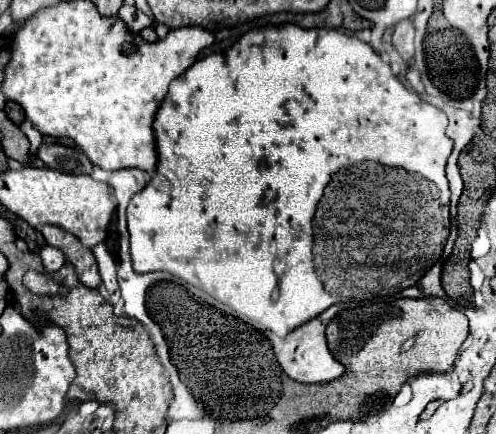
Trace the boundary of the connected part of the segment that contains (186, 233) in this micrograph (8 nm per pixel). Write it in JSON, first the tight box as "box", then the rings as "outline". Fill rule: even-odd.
{"box":[127,24,453,336],"outline":[[[265,24],[259,28],[251,28],[243,34],[229,50],[209,54],[197,60],[183,78],[175,78],[169,86],[169,92],[163,104],[157,110],[153,128],[157,138],[157,170],[151,182],[139,190],[127,208],[127,228],[131,234],[131,254],[133,254],[133,270],[139,274],[145,272],[169,272],[185,282],[201,288],[209,296],[219,302],[231,306],[233,310],[249,316],[251,320],[263,324],[277,336],[289,334],[293,328],[309,322],[323,310],[333,304],[339,304],[341,298],[337,294],[329,294],[325,284],[315,272],[313,266],[313,210],[323,195],[325,186],[331,181],[331,176],[345,166],[353,166],[353,162],[381,162],[381,166],[397,166],[401,170],[409,170],[409,174],[421,174],[421,178],[429,178],[429,182],[437,182],[437,190],[441,190],[441,210],[449,214],[449,186],[445,178],[445,164],[453,148],[453,140],[445,134],[447,116],[433,104],[423,102],[417,92],[403,86],[403,82],[391,72],[389,64],[381,60],[381,56],[357,36],[339,34],[333,28],[311,28],[303,30],[295,24]]]}

